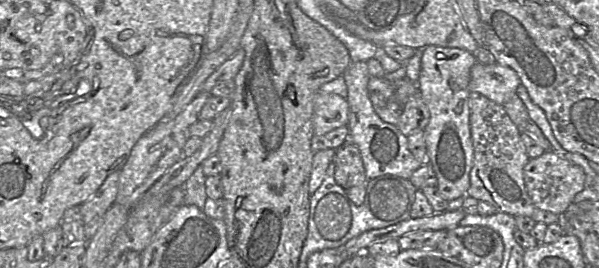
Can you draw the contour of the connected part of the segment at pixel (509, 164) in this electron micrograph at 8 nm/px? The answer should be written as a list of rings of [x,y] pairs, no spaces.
[[[477,92],[469,95],[470,129],[473,143],[473,166],[467,196],[487,202],[499,212],[527,216],[547,226],[560,220],[560,215],[538,209],[529,197],[524,182],[524,167],[530,160],[521,141],[521,132],[504,107]]]

